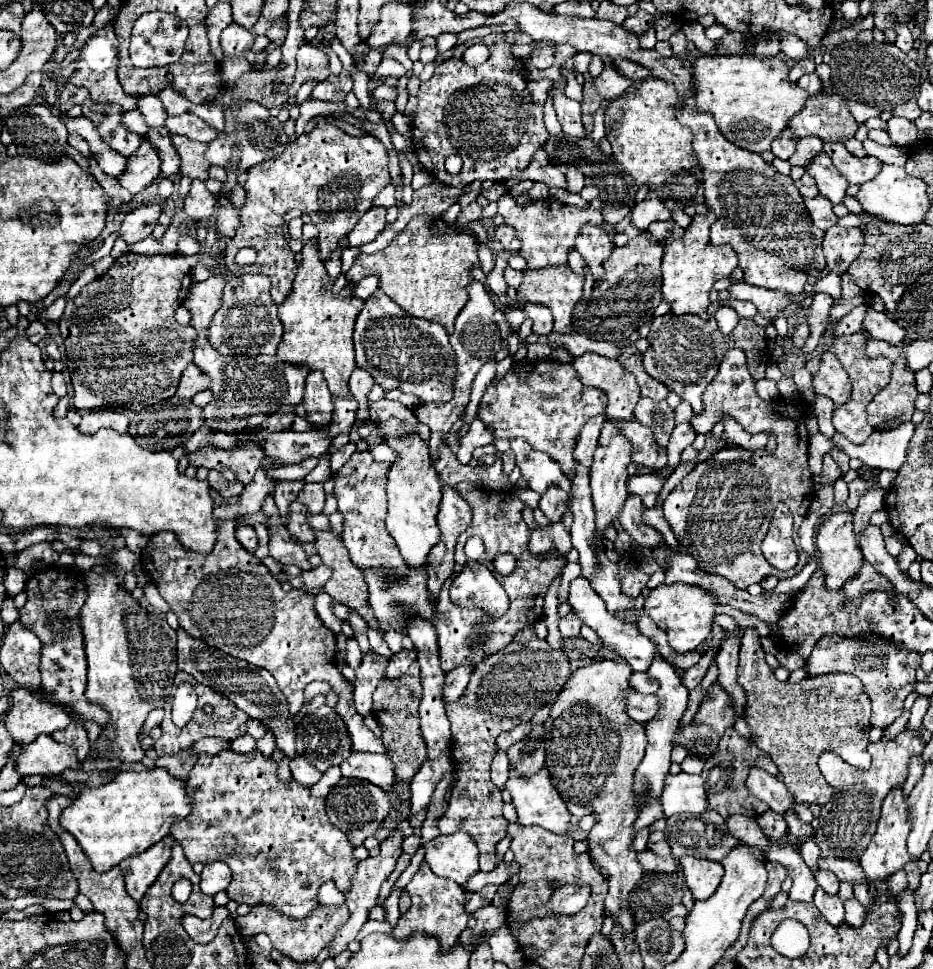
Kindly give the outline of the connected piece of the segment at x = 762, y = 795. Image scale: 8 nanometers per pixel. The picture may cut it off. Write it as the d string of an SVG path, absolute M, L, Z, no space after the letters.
M754 768L750 772L746 786L756 798L768 802L770 808L778 814L784 814L788 808L792 808L796 804L794 796L786 790L786 784L760 768Z

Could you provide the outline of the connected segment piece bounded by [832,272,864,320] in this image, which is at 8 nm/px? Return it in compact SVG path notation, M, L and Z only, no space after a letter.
M846 272L842 276L842 302L838 306L832 306L832 318L842 320L854 306L862 302L864 302L864 292L860 292L860 288L852 282L850 274Z

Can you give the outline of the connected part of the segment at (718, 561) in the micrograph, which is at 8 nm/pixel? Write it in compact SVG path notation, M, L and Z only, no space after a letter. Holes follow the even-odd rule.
M732 348L728 350L728 354L722 358L718 376L706 386L704 394L702 394L702 412L694 414L694 418L690 420L692 428L696 433L706 433L718 422L720 418L734 418L746 432L766 432L766 434L774 434L776 436L777 447L775 451L768 454L766 450L744 450L742 447L721 449L712 454L708 460L704 460L682 482L680 486L676 486L668 498L664 500L662 508L664 508L664 518L670 524L670 528L674 530L678 542L680 542L680 550L690 554L704 572L710 574L718 574L728 578L736 588L746 590L750 584L760 582L766 576L776 576L776 578L792 578L796 576L804 566L806 566L806 558L804 552L798 544L798 528L802 524L802 520L808 514L808 508L812 504L812 500L816 498L816 488L814 488L814 480L812 480L812 472L808 470L808 430L806 430L806 410L808 404L806 400L796 394L794 398L786 400L786 398L774 398L774 400L762 400L754 388L754 380L748 372L746 366L746 354L740 348ZM778 502L784 502L792 514L794 514L794 542L800 554L800 562L788 570L782 572L774 566L770 566L760 550L760 544L768 532L768 524L772 520L772 514L778 506Z

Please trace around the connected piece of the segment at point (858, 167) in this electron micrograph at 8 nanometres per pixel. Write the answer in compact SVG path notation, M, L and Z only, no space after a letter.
M826 142L826 154L834 162L834 166L848 178L850 184L862 184L872 180L880 168L882 162L878 158L866 156L866 158L856 158L852 156L842 142Z

